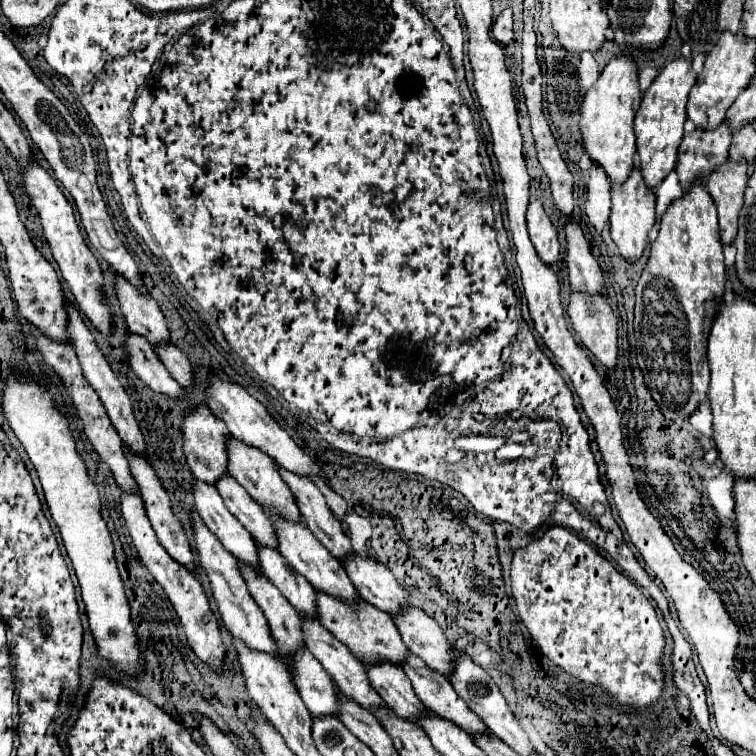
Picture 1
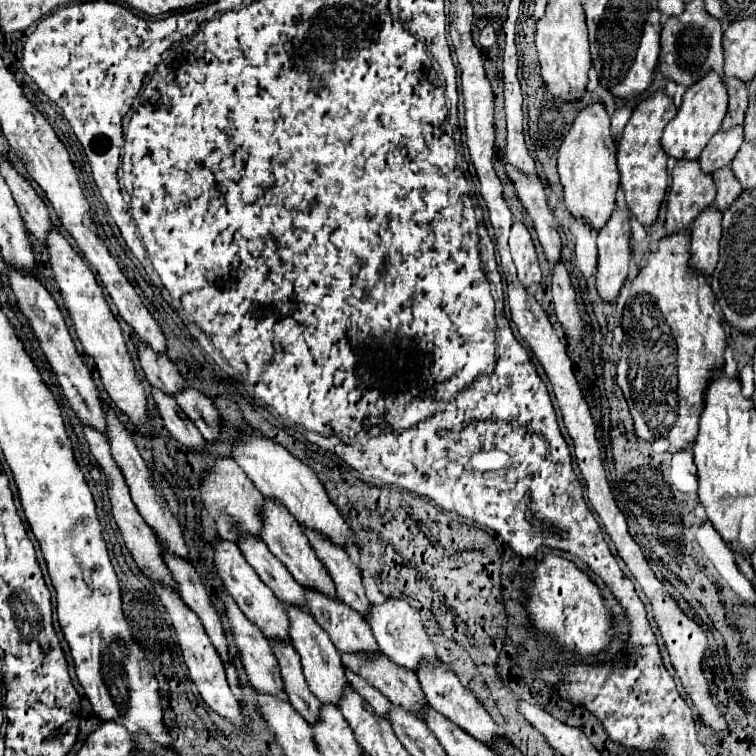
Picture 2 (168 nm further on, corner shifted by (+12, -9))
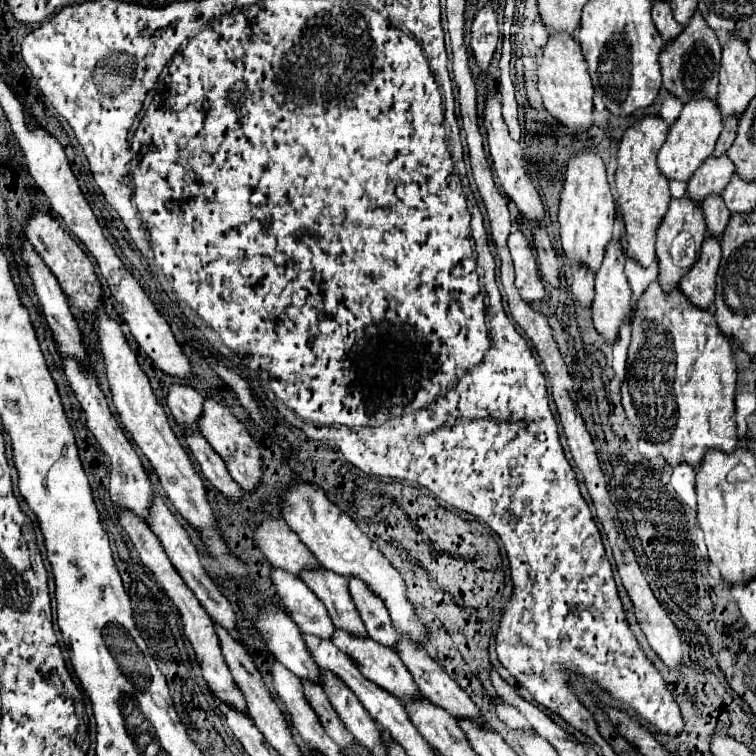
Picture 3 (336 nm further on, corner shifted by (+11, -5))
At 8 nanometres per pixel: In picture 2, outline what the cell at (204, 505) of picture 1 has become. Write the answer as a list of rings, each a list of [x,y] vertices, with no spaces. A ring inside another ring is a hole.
[[[218,541],[214,551],[216,551],[216,567],[220,573],[220,579],[224,581],[226,591],[232,595],[232,599],[236,601],[240,611],[248,617],[248,621],[252,621],[268,641],[290,643],[290,621],[284,607],[280,605],[280,601],[276,601],[276,595],[256,577],[256,573],[252,573],[252,567],[240,553],[238,545],[230,541]]]

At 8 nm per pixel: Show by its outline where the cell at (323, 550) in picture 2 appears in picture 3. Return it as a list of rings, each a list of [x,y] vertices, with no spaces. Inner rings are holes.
[[[349,577],[349,593],[367,627],[369,637],[387,647],[393,647],[397,641],[397,631],[389,619],[385,603],[379,597],[373,597],[369,587],[363,581],[357,581],[357,577]]]

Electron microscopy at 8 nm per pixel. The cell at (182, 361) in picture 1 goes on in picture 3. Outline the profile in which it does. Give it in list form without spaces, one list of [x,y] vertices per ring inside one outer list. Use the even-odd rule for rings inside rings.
[[[207,397],[205,403],[203,403],[201,419],[199,419],[199,431],[211,443],[211,447],[223,457],[231,477],[239,483],[239,487],[245,489],[245,491],[255,489],[255,485],[259,483],[259,477],[261,477],[261,473],[259,473],[259,469],[261,469],[261,455],[259,455],[259,449],[257,449],[255,441],[251,439],[249,431],[245,429],[243,423],[237,421],[237,417],[231,413],[231,409],[221,405],[221,403],[217,403],[215,399]]]

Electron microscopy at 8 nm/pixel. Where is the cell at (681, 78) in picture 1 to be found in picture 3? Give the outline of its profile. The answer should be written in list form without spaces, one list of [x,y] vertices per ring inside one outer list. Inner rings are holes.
[[[647,115],[635,125],[625,129],[619,153],[617,153],[617,173],[615,189],[619,193],[621,217],[627,229],[627,257],[637,259],[641,265],[651,265],[655,259],[655,231],[669,207],[669,181],[661,177],[657,169],[657,151],[667,137],[669,125],[659,115]]]

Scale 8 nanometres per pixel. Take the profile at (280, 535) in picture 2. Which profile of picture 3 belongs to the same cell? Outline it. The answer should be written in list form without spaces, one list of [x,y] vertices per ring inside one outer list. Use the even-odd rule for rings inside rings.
[[[317,567],[317,569],[303,569],[299,573],[299,579],[323,601],[323,605],[331,615],[331,621],[339,629],[355,635],[367,635],[365,625],[351,601],[345,577],[325,567]]]

